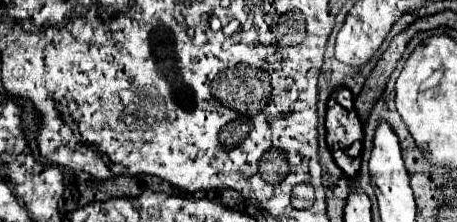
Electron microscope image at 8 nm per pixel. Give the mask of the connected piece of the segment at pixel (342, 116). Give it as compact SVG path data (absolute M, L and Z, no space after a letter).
M342 88L332 94L328 100L328 114L326 114L326 144L336 160L336 164L342 168L350 180L356 180L360 168L356 158L352 158L346 150L354 146L354 142L362 142L362 124L358 120L358 114L354 110L352 94Z

